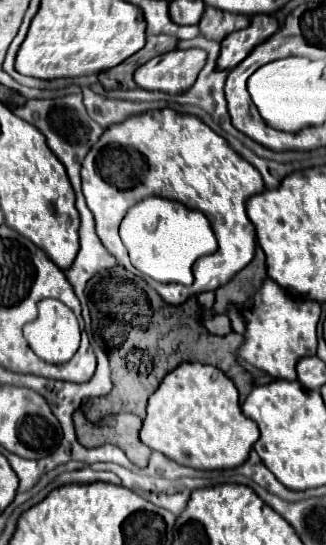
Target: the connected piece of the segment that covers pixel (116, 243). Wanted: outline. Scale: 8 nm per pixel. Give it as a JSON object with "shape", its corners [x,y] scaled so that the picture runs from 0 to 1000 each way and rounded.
{"shape":[[[500,198],[402,213],[383,224],[334,231],[267,279],[248,327],[267,378],[291,396],[298,433],[359,473],[359,484],[383,488],[420,506],[426,495],[402,488],[390,459],[359,426],[365,407],[408,374],[451,360],[500,360],[561,371],[574,382],[604,382],[641,400],[672,459],[598,481],[598,517],[574,528],[561,521],[463,517],[463,528],[512,558],[555,558],[580,543],[666,532],[715,514],[715,506],[782,470],[788,433],[770,404],[752,393],[752,371],[813,349],[807,327],[794,327],[794,316],[776,312],[764,297],[745,297],[745,290],[733,290],[733,283],[721,283],[721,275],[709,275],[702,264],[604,213]]]}

